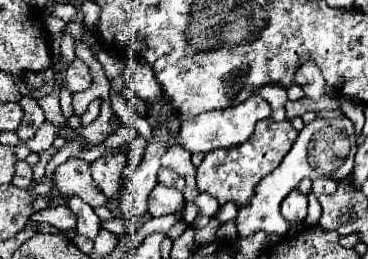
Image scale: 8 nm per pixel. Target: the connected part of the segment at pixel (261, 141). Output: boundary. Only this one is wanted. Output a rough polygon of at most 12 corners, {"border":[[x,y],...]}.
{"border":[[289,121],[205,155],[199,191],[239,207],[293,147]]}

